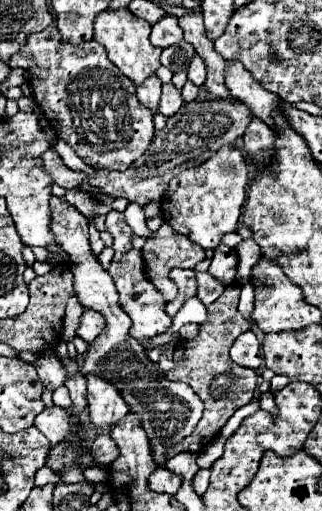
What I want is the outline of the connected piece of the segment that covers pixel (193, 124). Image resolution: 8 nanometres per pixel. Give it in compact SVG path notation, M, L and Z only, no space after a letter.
M210 99L202 101L200 107L182 107L178 113L168 117L166 127L162 131L154 133L154 139L150 147L144 151L142 157L138 157L124 173L122 171L106 171L106 169L96 169L96 175L86 175L80 171L68 169L58 153L54 149L46 151L42 155L44 169L52 175L54 183L58 183L64 189L76 189L84 181L90 187L96 187L100 193L108 197L126 197L130 203L148 203L156 201L166 193L168 181L182 173L184 169L198 167L206 159L210 159L218 147L222 145L234 145L246 131L246 127L252 121L252 111L248 105L236 99Z

